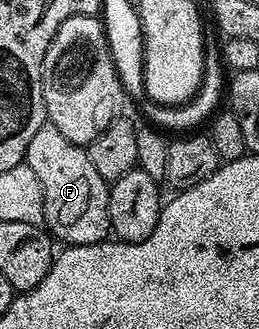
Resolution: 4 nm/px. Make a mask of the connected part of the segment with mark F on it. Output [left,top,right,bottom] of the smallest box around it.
[24,124,109,246]

